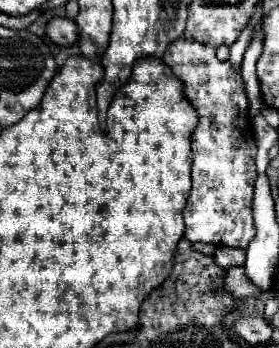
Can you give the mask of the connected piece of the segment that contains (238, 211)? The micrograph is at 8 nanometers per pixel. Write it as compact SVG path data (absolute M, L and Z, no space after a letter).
M178 38L172 42L164 54L164 62L174 70L172 74L182 80L184 94L198 112L198 124L192 132L192 192L184 208L184 236L190 242L246 250L256 234L252 222L256 140L248 118L242 72L232 68L228 60L220 62L216 58L216 48L204 46L192 38Z

